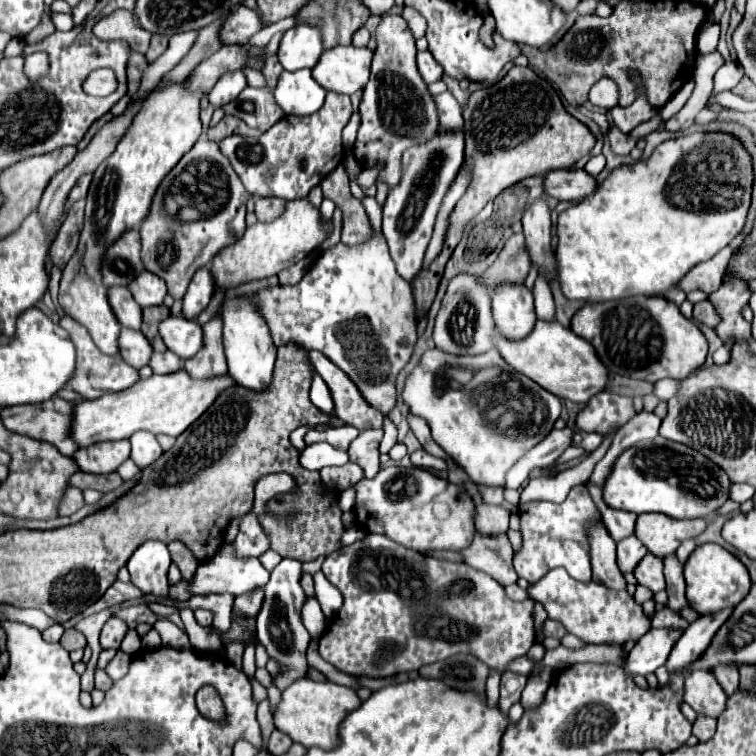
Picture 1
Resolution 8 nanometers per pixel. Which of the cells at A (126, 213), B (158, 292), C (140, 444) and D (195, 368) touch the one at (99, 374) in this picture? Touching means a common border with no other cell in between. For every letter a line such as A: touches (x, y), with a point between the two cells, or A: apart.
A: touches (91, 336)
B: apart
C: apart
D: apart

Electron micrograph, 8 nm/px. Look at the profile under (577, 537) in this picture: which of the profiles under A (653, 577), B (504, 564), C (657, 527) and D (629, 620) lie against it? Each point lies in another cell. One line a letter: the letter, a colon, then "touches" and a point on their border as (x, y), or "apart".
A: apart
B: touches (513, 566)
C: apart
D: touches (566, 571)

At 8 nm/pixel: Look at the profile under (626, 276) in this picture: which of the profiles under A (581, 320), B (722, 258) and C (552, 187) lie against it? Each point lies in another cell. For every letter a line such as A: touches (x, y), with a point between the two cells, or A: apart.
A: touches (625, 297)
B: touches (700, 262)
C: touches (588, 195)

